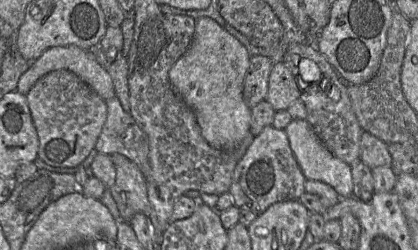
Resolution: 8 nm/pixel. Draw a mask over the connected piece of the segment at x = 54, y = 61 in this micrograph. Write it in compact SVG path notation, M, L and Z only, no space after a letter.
M77 46L52 47L44 51L20 77L17 92L27 95L34 84L44 75L65 69L80 77L103 100L115 96L109 73L97 62L93 54Z

